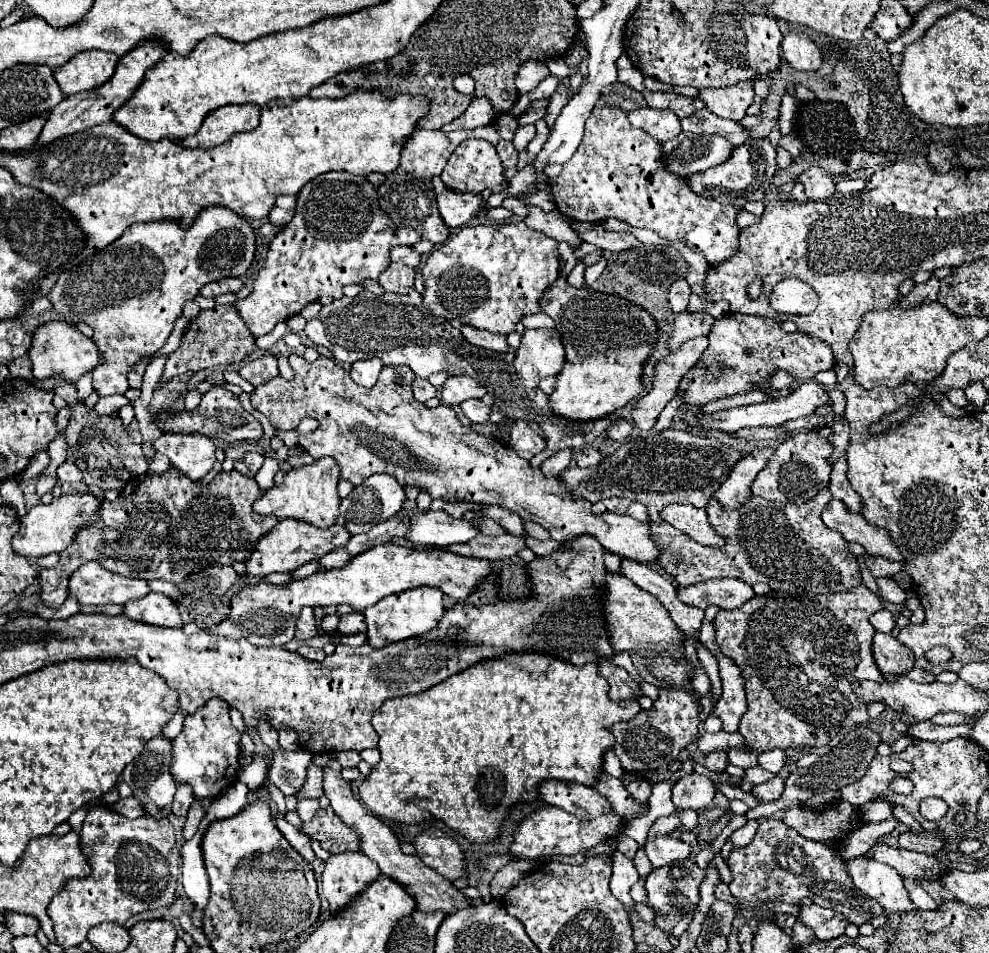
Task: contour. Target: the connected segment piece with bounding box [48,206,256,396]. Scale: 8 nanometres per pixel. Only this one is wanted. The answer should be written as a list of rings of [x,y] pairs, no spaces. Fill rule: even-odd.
[[[208,206],[188,230],[178,220],[132,224],[112,246],[64,270],[48,298],[66,322],[86,322],[94,330],[92,338],[104,354],[104,362],[92,374],[94,392],[98,396],[124,394],[128,366],[166,344],[184,302],[194,300],[198,290],[214,280],[246,274],[254,254],[256,232],[250,222],[224,206]]]

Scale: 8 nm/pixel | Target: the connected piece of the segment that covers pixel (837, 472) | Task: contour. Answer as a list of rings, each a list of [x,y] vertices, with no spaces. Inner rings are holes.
[[[840,458],[834,468],[832,468],[832,476],[830,476],[830,492],[834,498],[842,500],[850,512],[860,512],[860,506],[862,506],[862,498],[854,492],[854,488],[850,486],[848,478],[846,478],[846,470],[848,470],[848,464],[846,464],[846,458]]]

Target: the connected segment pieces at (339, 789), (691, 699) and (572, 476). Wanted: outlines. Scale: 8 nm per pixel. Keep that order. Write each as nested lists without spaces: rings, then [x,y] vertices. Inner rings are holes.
[[[330,758],[324,766],[322,766],[322,772],[324,772],[324,796],[330,800],[330,806],[332,810],[342,818],[344,824],[348,824],[350,828],[356,830],[356,834],[360,834],[362,838],[362,852],[372,858],[380,872],[388,878],[392,878],[394,882],[398,882],[400,886],[404,886],[404,890],[408,894],[412,894],[412,898],[416,900],[416,908],[420,906],[420,910],[444,910],[446,914],[452,914],[460,908],[466,908],[468,902],[466,902],[466,896],[460,894],[458,888],[454,888],[446,878],[438,876],[436,870],[428,868],[420,858],[416,856],[406,856],[400,848],[400,842],[398,838],[392,834],[392,830],[378,818],[374,816],[370,810],[366,810],[366,806],[362,806],[354,794],[352,794],[352,788],[350,784],[342,778],[342,766]]]
[[[662,688],[660,698],[648,712],[638,712],[628,722],[618,722],[610,730],[616,738],[614,754],[620,758],[626,772],[648,772],[668,768],[682,748],[698,738],[698,696],[690,690]]]
[[[674,428],[662,432],[650,430],[644,436],[624,442],[616,452],[604,456],[598,466],[570,466],[562,470],[558,478],[574,498],[596,504],[612,496],[626,496],[646,506],[650,522],[662,522],[660,512],[668,504],[692,504],[704,508],[742,456],[744,454],[736,446],[722,444],[718,438],[706,434]]]

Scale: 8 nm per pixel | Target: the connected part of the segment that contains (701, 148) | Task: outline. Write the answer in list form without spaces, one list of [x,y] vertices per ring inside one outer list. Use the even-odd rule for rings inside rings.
[[[682,132],[664,144],[664,164],[674,174],[688,178],[690,174],[704,172],[726,162],[732,156],[734,144],[724,136],[704,136]]]

